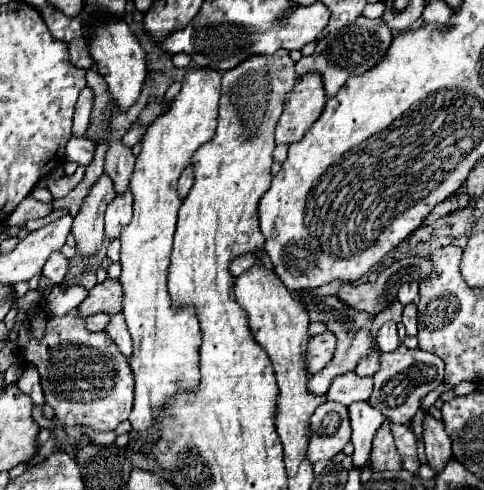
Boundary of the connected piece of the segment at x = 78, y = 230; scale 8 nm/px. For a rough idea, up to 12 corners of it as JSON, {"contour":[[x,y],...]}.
{"contour":[[103,172],[75,216],[75,248],[93,260],[103,248],[103,212],[115,198]]}

